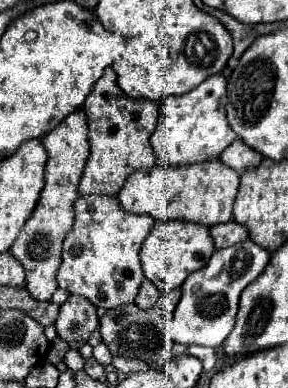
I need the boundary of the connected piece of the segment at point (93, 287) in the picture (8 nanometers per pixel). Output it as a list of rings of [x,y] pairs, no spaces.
[[[83,195],[75,201],[75,223],[63,243],[63,263],[57,283],[71,295],[89,299],[95,307],[113,309],[133,303],[143,283],[139,251],[153,227],[155,219],[147,215],[131,215],[119,209],[115,195]]]

